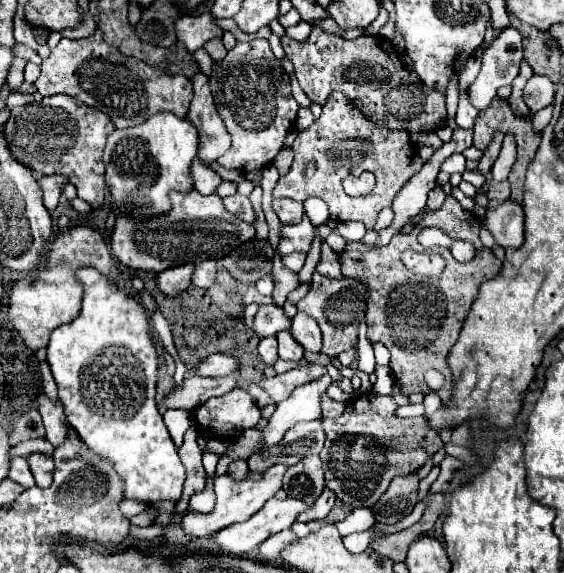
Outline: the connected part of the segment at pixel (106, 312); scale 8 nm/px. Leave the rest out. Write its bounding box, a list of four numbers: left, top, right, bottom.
[47,267,185,503]

